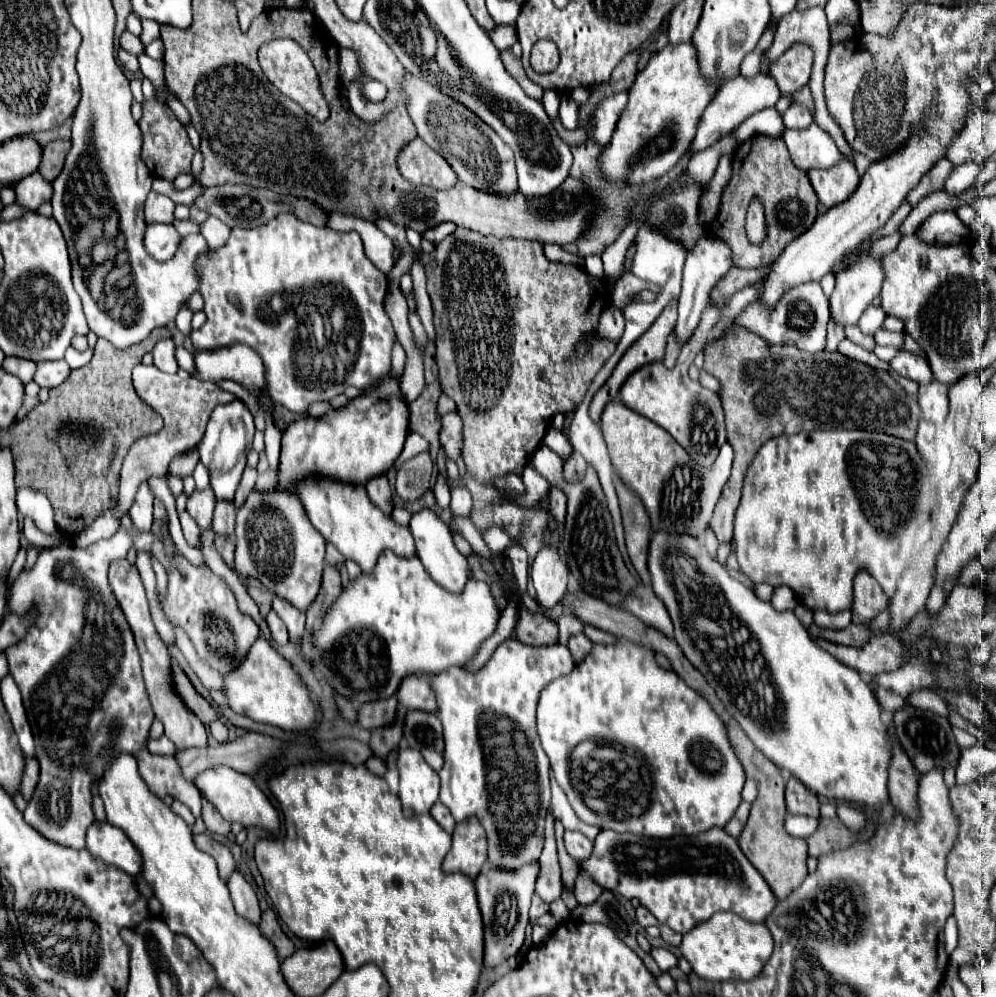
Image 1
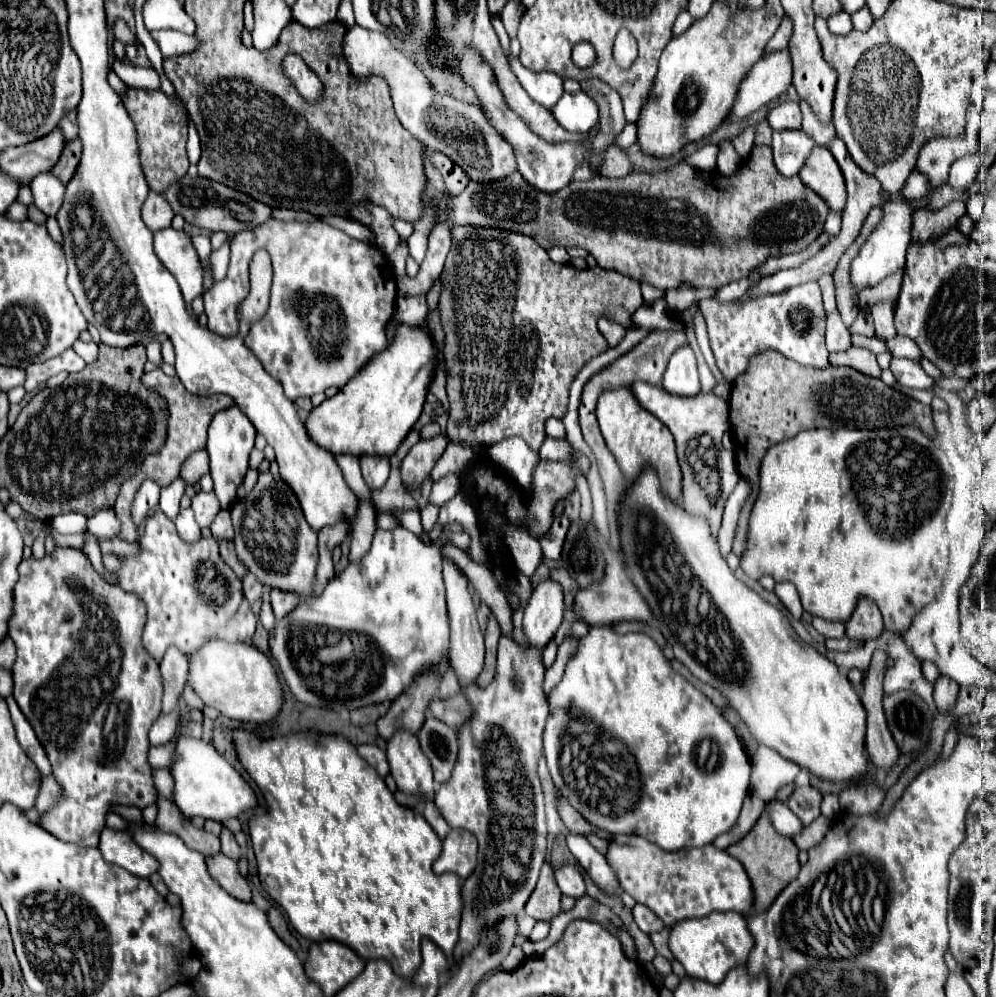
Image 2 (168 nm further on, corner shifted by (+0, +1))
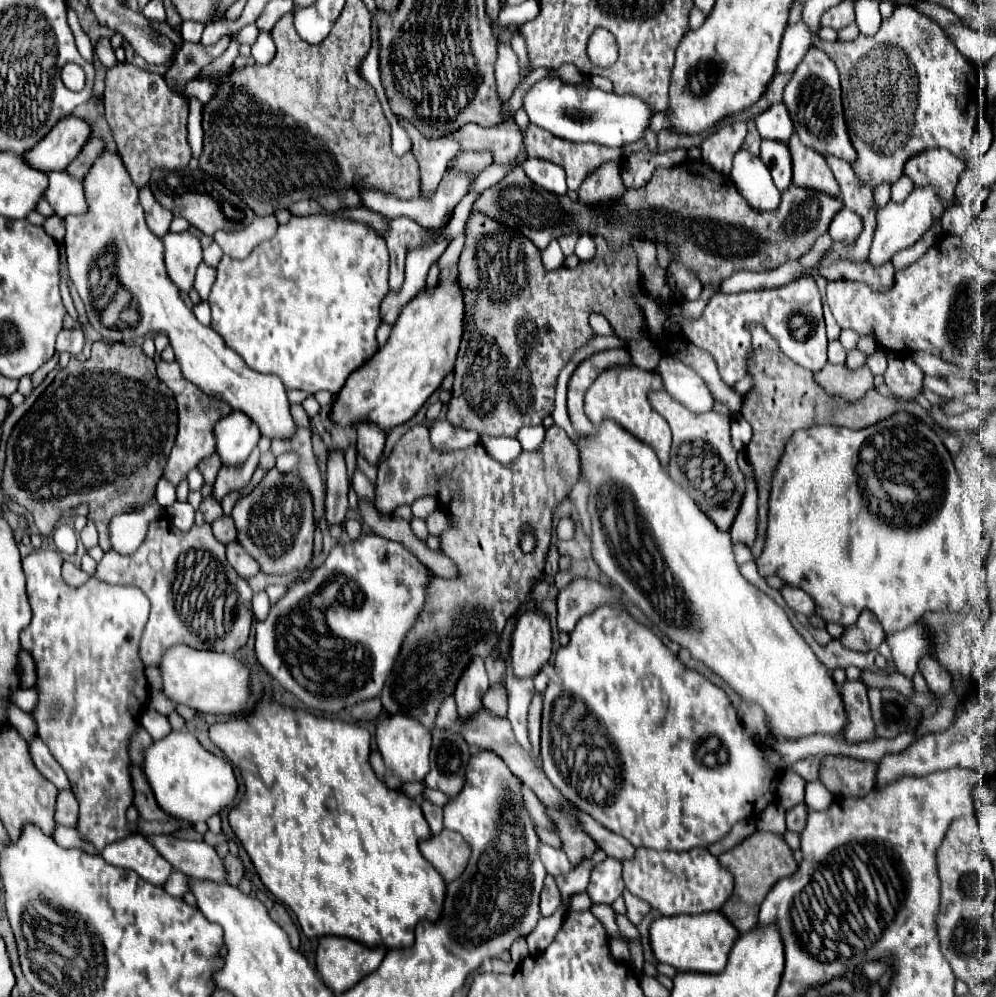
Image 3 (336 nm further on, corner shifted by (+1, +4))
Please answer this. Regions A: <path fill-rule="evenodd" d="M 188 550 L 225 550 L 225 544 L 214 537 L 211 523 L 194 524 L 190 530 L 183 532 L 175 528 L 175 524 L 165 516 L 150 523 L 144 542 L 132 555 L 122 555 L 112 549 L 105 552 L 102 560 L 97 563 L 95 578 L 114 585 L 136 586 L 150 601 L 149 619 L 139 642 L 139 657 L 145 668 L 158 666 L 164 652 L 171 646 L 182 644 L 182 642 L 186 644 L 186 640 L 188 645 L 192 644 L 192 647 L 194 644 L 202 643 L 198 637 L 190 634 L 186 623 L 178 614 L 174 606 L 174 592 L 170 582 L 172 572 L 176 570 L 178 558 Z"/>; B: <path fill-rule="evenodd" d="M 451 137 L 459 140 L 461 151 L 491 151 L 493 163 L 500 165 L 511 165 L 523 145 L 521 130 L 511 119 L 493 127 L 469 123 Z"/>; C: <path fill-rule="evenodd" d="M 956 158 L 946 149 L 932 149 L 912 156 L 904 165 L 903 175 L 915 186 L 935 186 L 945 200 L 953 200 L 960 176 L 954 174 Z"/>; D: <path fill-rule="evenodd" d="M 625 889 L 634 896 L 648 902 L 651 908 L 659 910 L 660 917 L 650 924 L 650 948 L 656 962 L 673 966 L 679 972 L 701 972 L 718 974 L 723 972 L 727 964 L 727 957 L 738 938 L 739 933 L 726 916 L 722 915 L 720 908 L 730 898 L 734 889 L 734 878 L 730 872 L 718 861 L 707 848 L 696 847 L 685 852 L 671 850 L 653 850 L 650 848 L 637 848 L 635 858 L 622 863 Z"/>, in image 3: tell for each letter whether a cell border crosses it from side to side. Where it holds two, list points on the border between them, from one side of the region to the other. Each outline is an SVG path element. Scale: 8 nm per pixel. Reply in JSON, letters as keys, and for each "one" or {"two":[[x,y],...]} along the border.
{"A":"one","B":"one","C":"one","D":{"two":[[719,911],[690,914],[661,915]]}}

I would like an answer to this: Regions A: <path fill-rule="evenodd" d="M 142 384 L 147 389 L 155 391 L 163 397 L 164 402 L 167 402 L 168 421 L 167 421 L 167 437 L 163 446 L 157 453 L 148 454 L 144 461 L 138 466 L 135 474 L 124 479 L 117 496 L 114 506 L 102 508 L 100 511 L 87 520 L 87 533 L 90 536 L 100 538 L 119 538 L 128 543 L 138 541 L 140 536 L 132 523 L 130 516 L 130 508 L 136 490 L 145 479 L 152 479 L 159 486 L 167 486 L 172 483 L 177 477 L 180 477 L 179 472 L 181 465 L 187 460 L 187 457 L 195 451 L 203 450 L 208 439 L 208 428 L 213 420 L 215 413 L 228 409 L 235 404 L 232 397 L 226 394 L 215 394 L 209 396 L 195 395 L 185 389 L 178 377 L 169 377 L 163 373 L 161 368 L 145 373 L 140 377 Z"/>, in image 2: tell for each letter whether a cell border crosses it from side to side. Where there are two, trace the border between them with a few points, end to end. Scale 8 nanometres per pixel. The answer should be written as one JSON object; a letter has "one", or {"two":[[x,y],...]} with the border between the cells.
{"A":{"two":[[112,506],[119,522],[116,536]]}}

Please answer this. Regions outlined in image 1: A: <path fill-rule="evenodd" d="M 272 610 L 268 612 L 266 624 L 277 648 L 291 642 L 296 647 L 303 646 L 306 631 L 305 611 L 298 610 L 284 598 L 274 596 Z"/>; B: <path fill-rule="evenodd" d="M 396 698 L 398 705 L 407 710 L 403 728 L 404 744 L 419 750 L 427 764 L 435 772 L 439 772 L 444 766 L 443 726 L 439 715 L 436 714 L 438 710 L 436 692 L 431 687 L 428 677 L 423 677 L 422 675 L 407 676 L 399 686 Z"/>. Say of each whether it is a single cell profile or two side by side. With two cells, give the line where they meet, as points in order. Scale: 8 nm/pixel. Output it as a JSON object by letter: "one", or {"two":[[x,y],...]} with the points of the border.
{"A":{"two":[[272,610],[283,622],[290,641]]},"B":{"two":[[407,711],[421,709],[435,713]]}}

